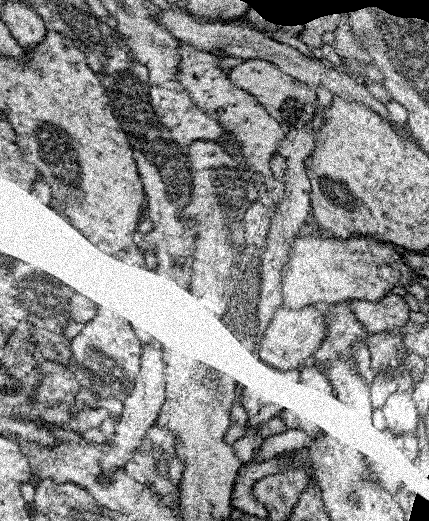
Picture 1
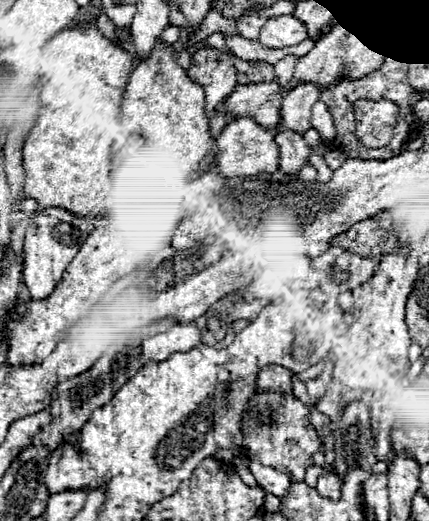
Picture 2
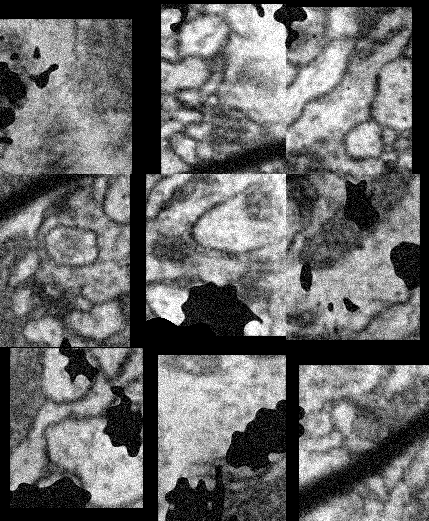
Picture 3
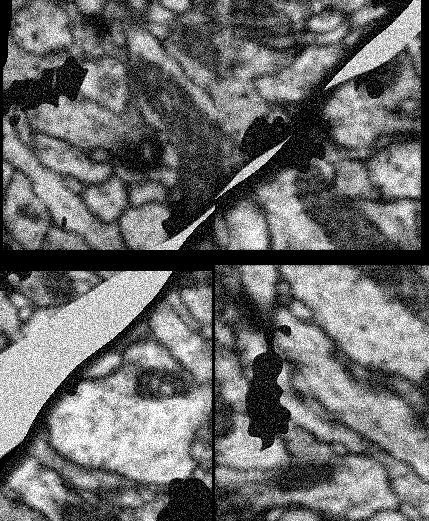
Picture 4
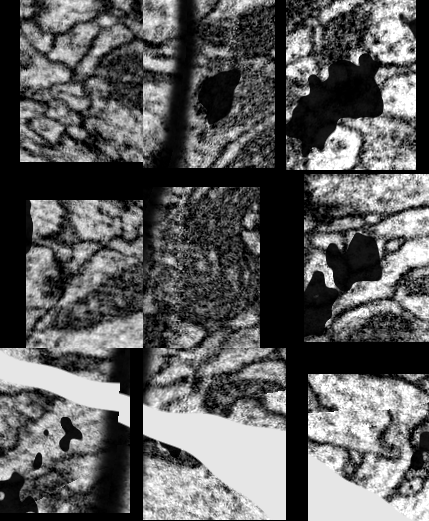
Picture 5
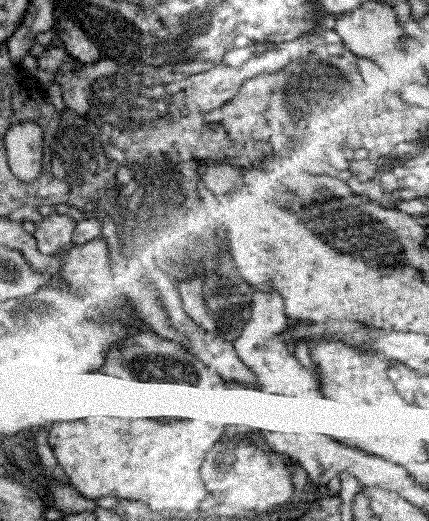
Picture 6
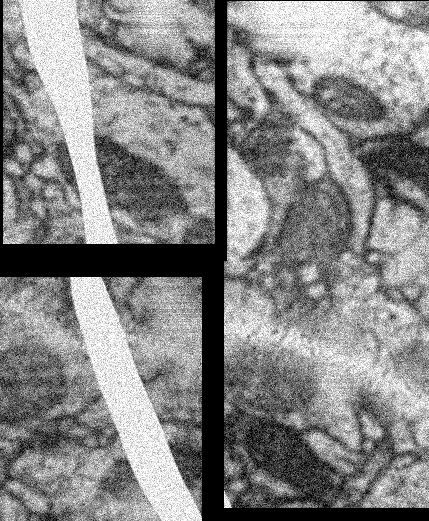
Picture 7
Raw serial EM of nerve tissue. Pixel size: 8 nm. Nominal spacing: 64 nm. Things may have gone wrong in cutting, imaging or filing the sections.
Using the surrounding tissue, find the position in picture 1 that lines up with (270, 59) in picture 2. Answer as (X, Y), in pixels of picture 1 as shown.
(382, 376)

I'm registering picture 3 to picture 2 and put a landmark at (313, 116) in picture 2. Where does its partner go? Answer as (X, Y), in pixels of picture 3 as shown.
(76, 310)

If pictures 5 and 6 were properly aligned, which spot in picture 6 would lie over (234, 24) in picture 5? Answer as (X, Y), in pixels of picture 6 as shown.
(145, 38)

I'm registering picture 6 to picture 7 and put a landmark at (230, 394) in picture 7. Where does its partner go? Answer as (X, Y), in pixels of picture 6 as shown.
(165, 77)

